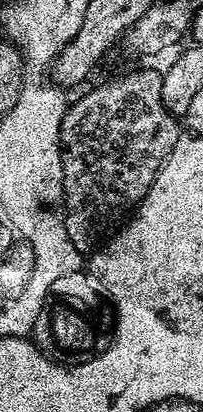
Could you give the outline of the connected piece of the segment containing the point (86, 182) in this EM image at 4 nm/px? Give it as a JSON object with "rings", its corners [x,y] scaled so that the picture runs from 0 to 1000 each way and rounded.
{"rings":[[[778,170],[645,172],[419,223],[374,250],[365,243],[335,257],[291,325],[291,354],[310,359],[300,529],[320,561],[340,566],[340,585],[360,585],[394,614],[463,612],[532,563],[660,515],[714,468],[734,468],[734,449],[754,449],[852,352],[872,352],[892,299],[813,265],[813,245],[793,235],[798,204],[803,184]]]}

